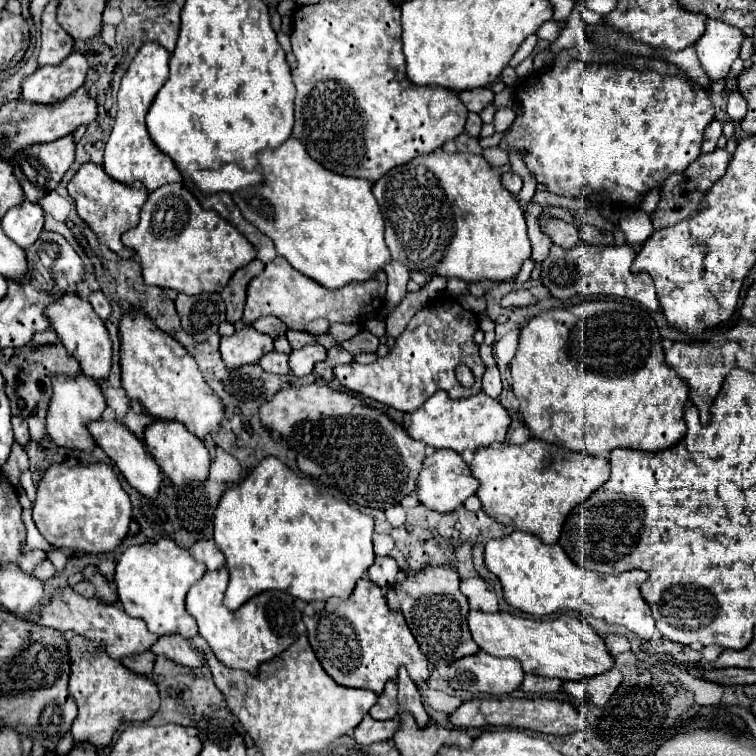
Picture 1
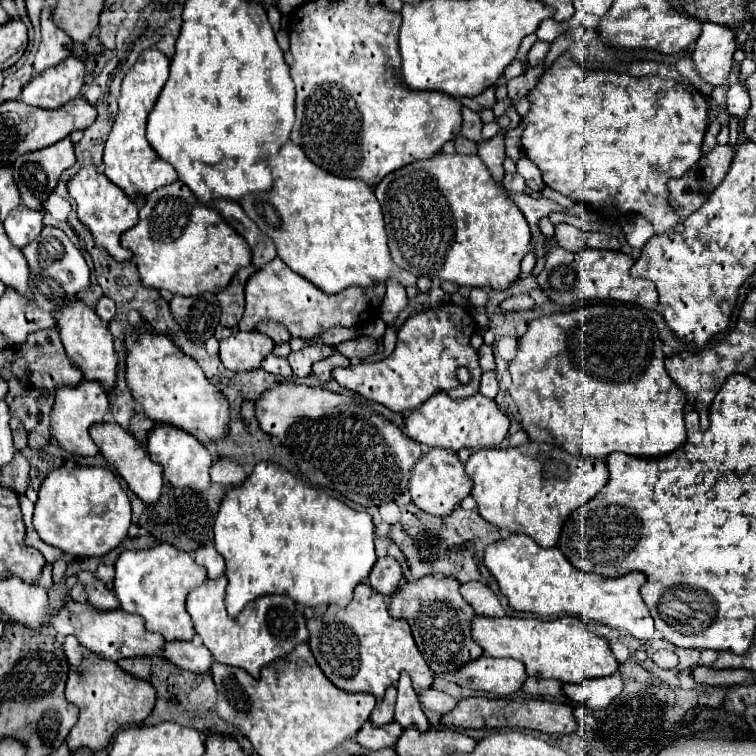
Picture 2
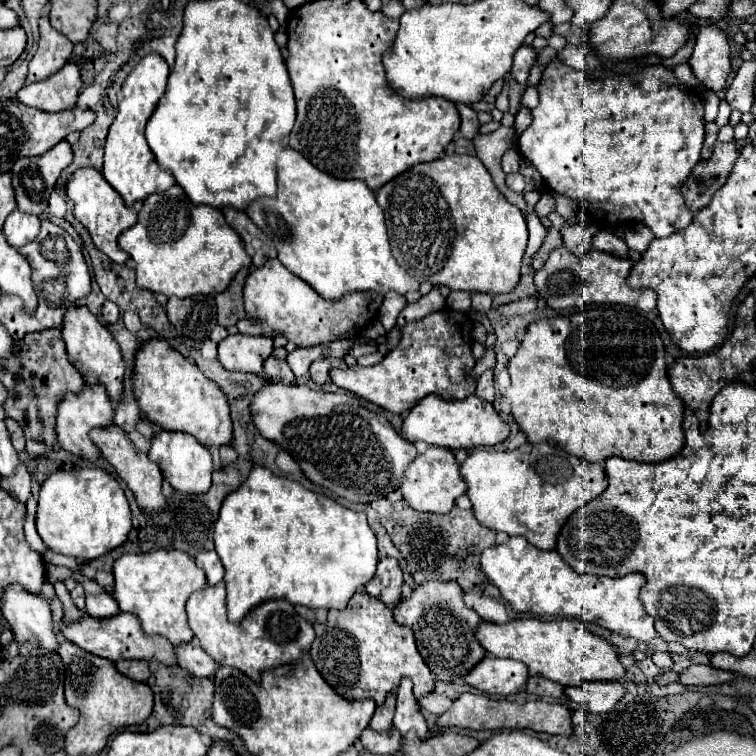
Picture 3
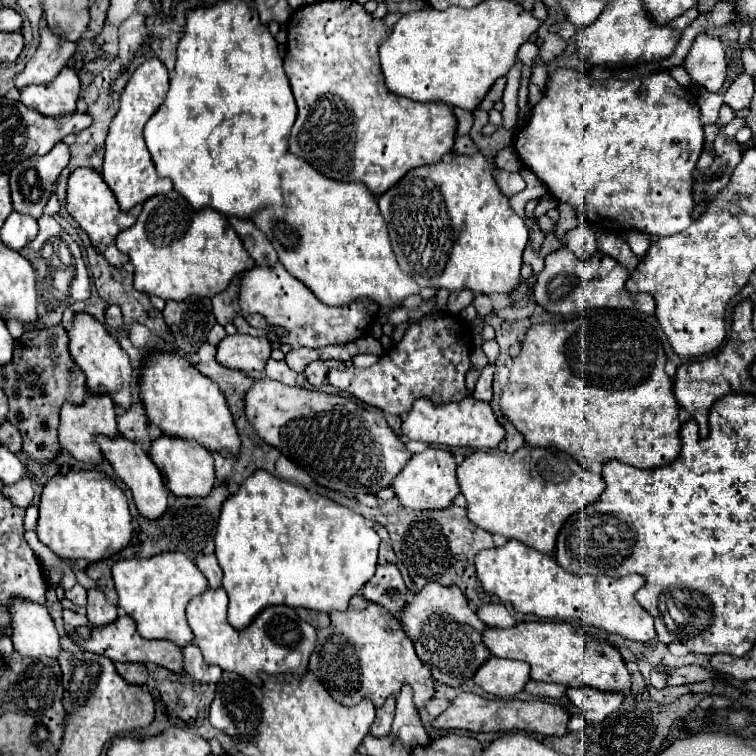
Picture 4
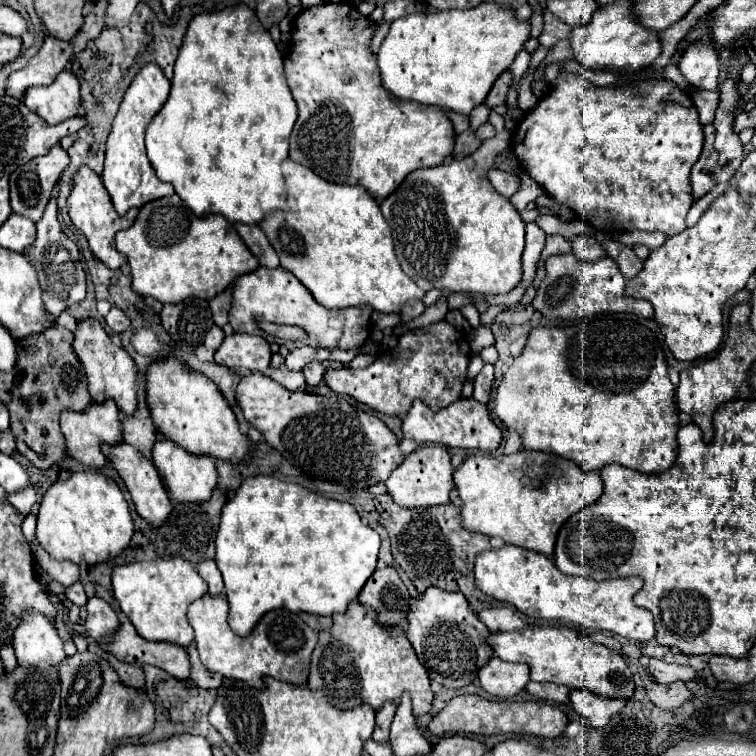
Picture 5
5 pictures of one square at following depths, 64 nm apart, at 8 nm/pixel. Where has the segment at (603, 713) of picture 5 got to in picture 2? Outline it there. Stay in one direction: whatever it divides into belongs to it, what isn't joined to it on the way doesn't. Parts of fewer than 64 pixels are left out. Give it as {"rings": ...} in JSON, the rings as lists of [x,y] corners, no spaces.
{"rings":[[[618,672],[604,678],[584,680],[580,684],[564,684],[564,694],[572,700],[586,704],[592,710],[604,710],[622,692],[622,678]]]}

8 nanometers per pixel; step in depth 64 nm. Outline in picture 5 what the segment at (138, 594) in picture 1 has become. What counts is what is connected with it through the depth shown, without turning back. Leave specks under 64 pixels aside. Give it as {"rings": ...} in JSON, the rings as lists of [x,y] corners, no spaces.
{"rings":[[[174,556],[168,560],[122,564],[112,572],[112,588],[122,612],[132,620],[136,632],[144,640],[164,640],[184,648],[194,642],[194,632],[186,620],[186,610],[194,600],[206,594],[208,586],[192,562],[182,556]]]}

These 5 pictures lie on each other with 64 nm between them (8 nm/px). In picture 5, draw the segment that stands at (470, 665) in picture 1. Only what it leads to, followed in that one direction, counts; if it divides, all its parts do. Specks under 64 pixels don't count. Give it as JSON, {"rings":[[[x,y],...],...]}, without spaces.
{"rings":[[[492,658],[484,668],[478,672],[478,682],[480,686],[500,698],[512,698],[518,692],[524,690],[528,684],[530,674],[528,674],[528,664],[518,664],[518,662],[504,662],[500,658]]]}

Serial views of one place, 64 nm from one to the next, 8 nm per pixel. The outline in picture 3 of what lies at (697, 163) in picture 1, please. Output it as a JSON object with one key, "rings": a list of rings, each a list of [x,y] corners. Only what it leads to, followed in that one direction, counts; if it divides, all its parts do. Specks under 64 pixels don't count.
{"rings":[[[716,142],[712,156],[708,160],[700,160],[700,164],[692,168],[688,184],[684,184],[684,202],[688,202],[692,212],[704,208],[712,200],[712,194],[724,186],[736,158],[736,142]]]}

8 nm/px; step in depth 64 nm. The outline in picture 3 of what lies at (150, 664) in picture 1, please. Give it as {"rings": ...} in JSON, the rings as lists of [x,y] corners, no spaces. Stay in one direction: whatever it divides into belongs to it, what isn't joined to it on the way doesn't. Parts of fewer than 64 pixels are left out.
{"rings":[[[118,660],[118,662],[116,662],[116,668],[118,668],[124,676],[128,676],[128,678],[132,678],[132,680],[136,680],[136,682],[146,682],[148,676],[150,676],[148,662],[146,662],[146,660]]]}

